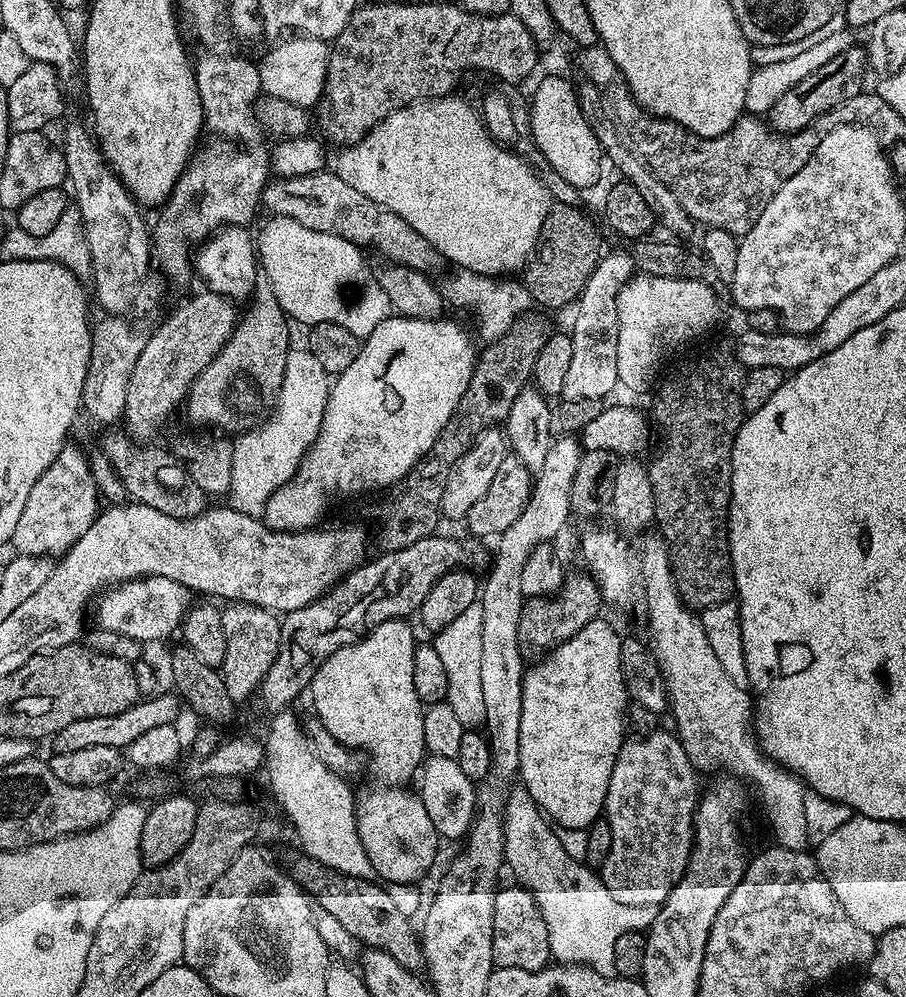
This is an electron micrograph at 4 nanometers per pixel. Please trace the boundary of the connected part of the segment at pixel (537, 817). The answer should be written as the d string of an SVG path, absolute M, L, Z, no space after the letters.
M516 786L509 791L504 807L504 859L520 879L517 881L534 894L538 910L550 930L553 957L566 964L588 964L607 973L614 962L614 942L618 942L624 932L651 928L657 909L618 902L587 863L576 861L564 849L555 831L557 829L525 788Z

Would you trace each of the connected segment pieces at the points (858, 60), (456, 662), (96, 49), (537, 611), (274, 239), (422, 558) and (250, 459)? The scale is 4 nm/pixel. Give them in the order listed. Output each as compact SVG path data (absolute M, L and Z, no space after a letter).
M860 46L843 50L842 53L831 58L830 62L828 62L826 66L819 67L818 70L802 79L802 82L798 82L796 86L787 90L786 94L784 94L782 98L778 99L778 102L775 102L773 108L767 112L767 123L776 132L782 132L785 134L803 133L803 128L810 127L811 124L819 118L819 116L824 116L827 112L834 111L836 107L837 111L841 106L847 104L850 98L859 96L861 92L865 91L866 84L864 84L864 79L866 79L867 76L870 76L867 51Z
M480 603L470 605L460 617L450 622L450 626L435 633L434 645L446 669L449 682L446 703L452 708L452 715L457 716L465 726L476 726L476 723L479 725L486 714L486 702L482 700L482 606Z
M96 4L92 8L92 13L88 16L88 29L84 32L84 46L82 42L82 72L84 76L84 84L88 87L88 108L92 111L92 124L91 127L94 129L94 139L100 149L100 153L104 156L105 160L108 162L108 167L112 169L113 172L119 176L122 183L124 183L125 188L131 193L134 200L138 201L141 205L147 206L147 204L157 204L157 206L163 205L168 196L172 192L172 187L178 182L179 176L182 174L184 167L188 164L188 160L193 156L194 151L198 147L198 141L200 132L202 134L202 129L205 127L203 108L200 105L198 86L195 82L195 70L193 61L190 59L188 61L188 52L184 49L184 44L180 41L180 32L176 29L176 16L178 20L178 12L171 8L168 4Z
M569 573L560 589L560 595L529 596L525 599L522 617L518 624L518 642L520 653L526 660L533 659L557 644L569 640L590 621L597 619L604 599L600 587L589 573Z
M275 216L268 218L264 224L264 229L261 230L260 236L258 232L258 260L262 265L263 273L270 276L270 284L273 286L273 291L276 293L278 302L281 308L288 314L289 317L297 324L305 324L311 326L313 324L321 324L322 322L338 322L338 326L346 326L346 330L350 330L350 334L354 334L363 342L370 334L374 334L376 327L384 320L387 320L390 315L390 305L386 294L380 288L379 284L373 282L374 272L364 261L361 245L351 244L346 238L341 236L331 236L329 232L319 232L318 230L310 230L306 226L302 226L294 220L294 218L286 218L285 216Z
M433 534L405 548L384 552L377 560L369 559L316 601L290 613L296 626L285 627L280 643L284 650L284 700L291 705L303 692L305 695L322 662L340 648L357 644L363 636L382 626L382 622L411 617L411 612L412 615L419 613L426 594L434 590L434 582L442 574L453 568L472 566L476 560L475 539L455 540L440 535Z
M292 346L286 358L279 397L274 404L276 413L261 428L249 427L232 440L234 474L227 491L227 495L232 496L232 507L259 517L274 492L292 479L300 459L318 438L328 405L329 387L330 374L314 353L307 347Z

